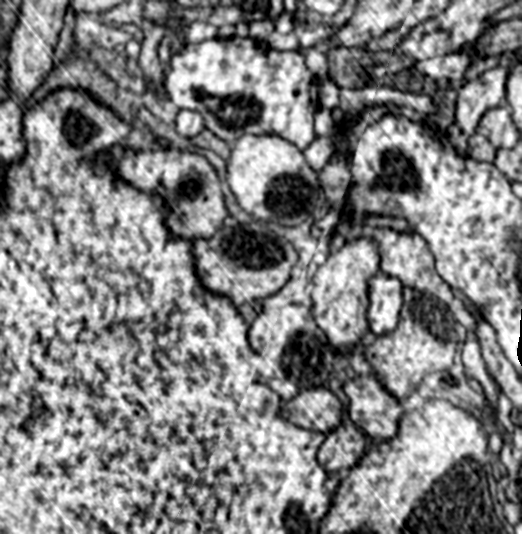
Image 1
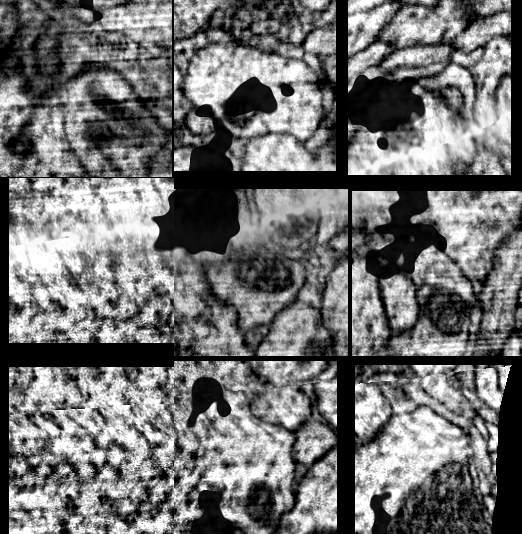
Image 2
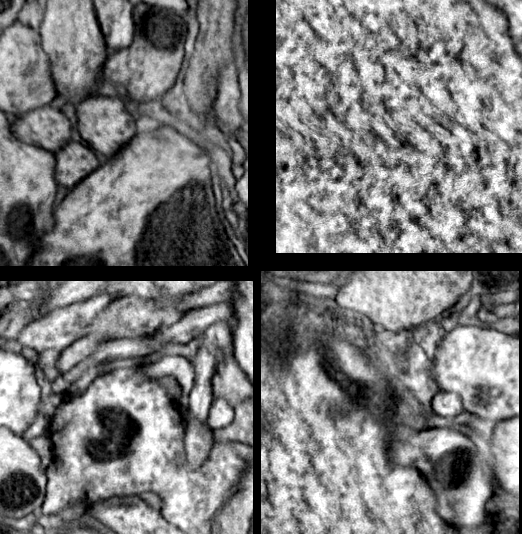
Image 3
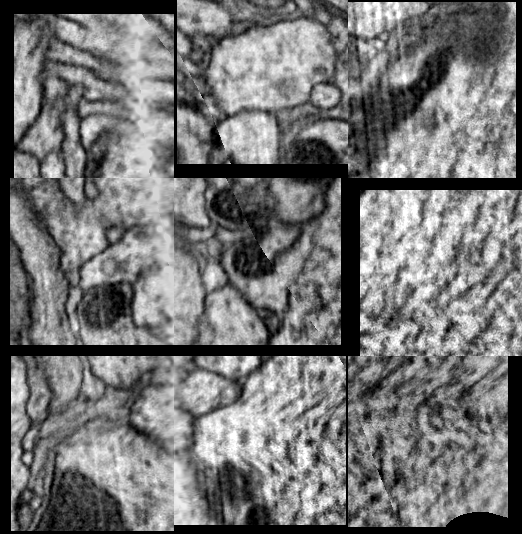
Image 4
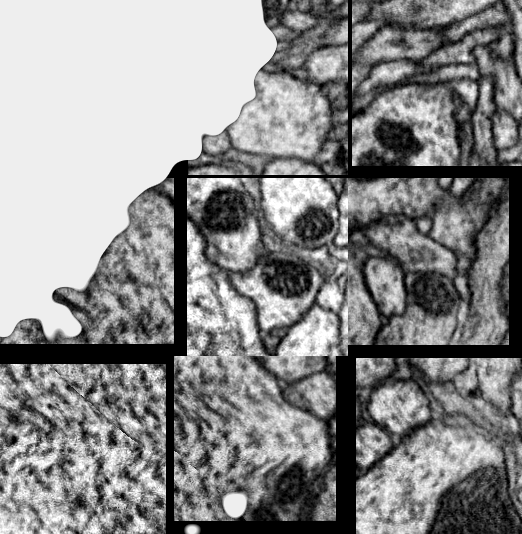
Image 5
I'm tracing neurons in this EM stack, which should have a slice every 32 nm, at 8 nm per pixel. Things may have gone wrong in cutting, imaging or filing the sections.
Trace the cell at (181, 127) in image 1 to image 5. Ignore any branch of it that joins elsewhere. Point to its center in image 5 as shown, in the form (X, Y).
(215, 143)

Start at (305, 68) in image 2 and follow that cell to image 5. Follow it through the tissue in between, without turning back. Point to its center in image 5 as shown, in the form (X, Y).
(270, 114)

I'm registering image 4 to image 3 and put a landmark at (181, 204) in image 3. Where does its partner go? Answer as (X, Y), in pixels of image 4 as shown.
(84, 492)

